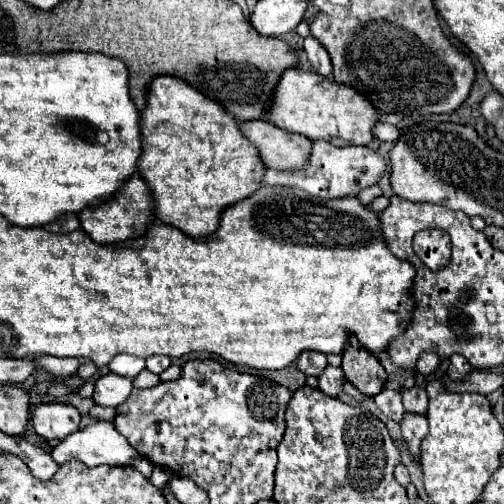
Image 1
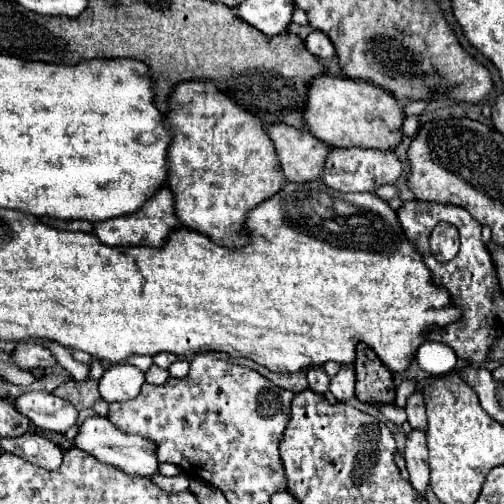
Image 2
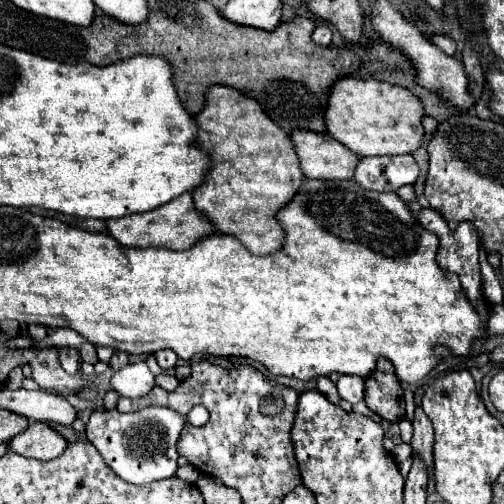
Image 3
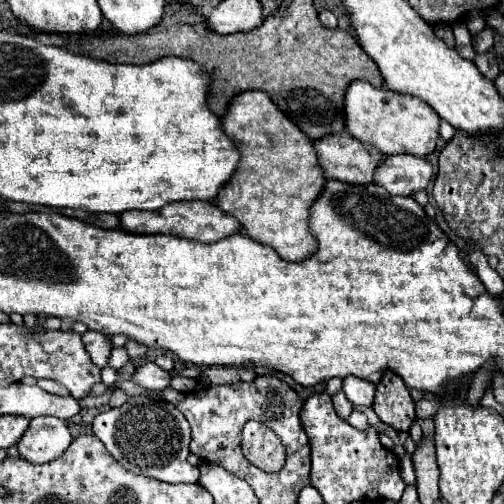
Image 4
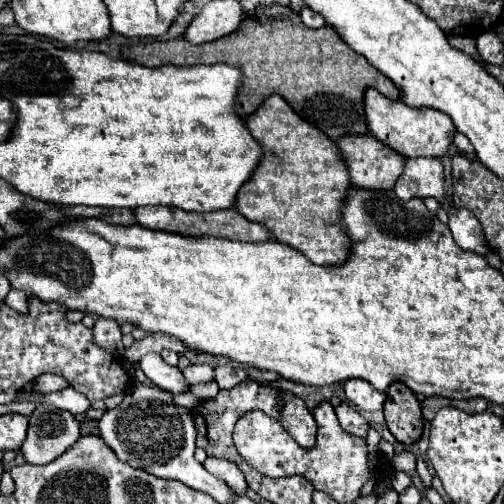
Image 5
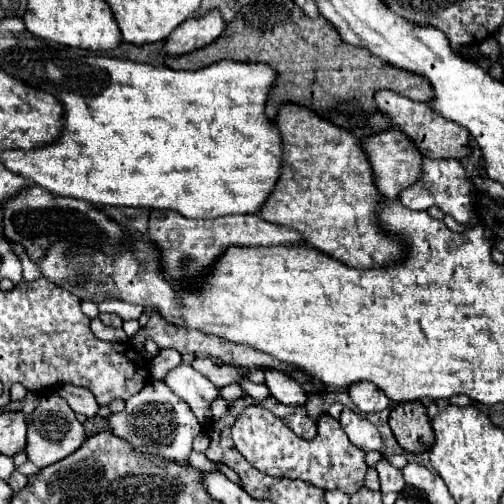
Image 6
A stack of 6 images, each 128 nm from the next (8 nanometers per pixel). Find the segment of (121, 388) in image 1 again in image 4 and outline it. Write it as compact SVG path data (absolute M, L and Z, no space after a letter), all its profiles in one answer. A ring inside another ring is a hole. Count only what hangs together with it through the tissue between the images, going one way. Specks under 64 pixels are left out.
M154 362L136 368L132 374L132 380L146 390L164 390L170 384L170 378L170 372L158 368Z

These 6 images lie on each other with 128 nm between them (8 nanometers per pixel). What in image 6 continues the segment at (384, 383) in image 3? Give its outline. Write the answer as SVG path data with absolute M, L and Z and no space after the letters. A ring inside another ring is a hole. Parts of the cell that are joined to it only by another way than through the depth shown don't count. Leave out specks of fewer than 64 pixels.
M398 402L388 422L398 444L408 452L424 452L434 442L434 432L422 402Z

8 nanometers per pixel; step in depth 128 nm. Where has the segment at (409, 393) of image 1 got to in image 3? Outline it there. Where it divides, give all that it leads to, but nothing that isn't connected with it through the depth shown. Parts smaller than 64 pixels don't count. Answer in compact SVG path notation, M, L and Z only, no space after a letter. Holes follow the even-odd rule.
M416 406L414 412L414 420L412 420L412 428L414 428L414 436L412 436L412 452L422 456L428 470L430 470L430 480L428 480L428 494L434 492L434 478L432 478L432 444L434 444L434 430L432 424L428 420L428 416L424 414L424 410L420 406Z

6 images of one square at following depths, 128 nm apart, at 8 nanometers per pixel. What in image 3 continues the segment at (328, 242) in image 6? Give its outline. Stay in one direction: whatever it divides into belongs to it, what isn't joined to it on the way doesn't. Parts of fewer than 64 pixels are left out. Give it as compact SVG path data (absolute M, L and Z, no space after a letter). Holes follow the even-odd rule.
M210 86L204 98L204 108L194 116L194 120L198 126L196 148L208 152L210 158L208 174L204 174L202 184L192 190L196 210L204 214L204 218L210 218L214 232L234 236L244 244L248 252L256 256L268 256L272 252L278 252L282 248L284 232L276 224L274 214L282 208L282 204L292 200L292 196L298 192L302 184L302 172L294 148L290 144L288 132L280 130L280 126L264 114L256 100L228 86Z

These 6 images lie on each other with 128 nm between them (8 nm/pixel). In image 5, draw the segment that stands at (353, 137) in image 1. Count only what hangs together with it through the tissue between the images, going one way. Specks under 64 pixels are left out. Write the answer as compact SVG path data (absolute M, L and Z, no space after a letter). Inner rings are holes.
M366 88L364 92L364 114L368 132L388 144L394 152L400 152L404 158L426 158L426 156L444 156L454 134L454 124L450 116L430 108L412 108L400 100L390 100L382 96L376 88Z

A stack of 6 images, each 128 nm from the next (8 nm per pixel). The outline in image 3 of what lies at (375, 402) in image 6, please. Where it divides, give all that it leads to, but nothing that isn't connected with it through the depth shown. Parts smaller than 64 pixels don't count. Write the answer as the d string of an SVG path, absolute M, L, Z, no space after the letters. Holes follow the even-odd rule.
M340 376L340 380L336 382L336 388L338 388L338 394L350 404L356 404L364 398L364 378Z

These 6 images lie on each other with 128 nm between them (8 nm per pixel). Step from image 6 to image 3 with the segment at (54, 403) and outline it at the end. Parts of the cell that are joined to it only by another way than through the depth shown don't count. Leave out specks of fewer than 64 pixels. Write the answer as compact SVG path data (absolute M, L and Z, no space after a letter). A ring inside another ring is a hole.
M36 422L30 428L26 428L22 434L14 436L10 440L10 448L26 458L36 458L42 462L58 458L66 450L68 442L56 434L50 426Z

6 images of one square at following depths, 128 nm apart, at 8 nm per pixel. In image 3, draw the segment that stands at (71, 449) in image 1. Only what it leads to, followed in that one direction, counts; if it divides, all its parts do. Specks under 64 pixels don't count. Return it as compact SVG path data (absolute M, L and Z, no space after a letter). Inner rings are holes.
M144 408L132 414L104 410L90 414L86 438L122 480L130 484L150 484L174 476L178 468L176 442L182 426L184 416L176 416L176 412L168 408Z

